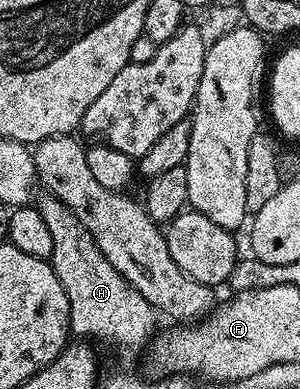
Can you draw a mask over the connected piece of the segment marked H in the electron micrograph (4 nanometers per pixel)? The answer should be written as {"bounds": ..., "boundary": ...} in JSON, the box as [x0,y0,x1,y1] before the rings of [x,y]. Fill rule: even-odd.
{"bounds":[38,192,158,350],"boundary":[[[47,192],[41,193],[38,198],[38,209],[42,212],[42,220],[46,220],[46,225],[50,228],[50,237],[54,240],[54,252],[50,261],[68,297],[68,325],[71,333],[75,337],[77,334],[80,337],[77,339],[80,340],[87,339],[84,337],[89,334],[100,342],[109,342],[112,346],[125,346],[128,350],[136,350],[139,346],[147,347],[158,330],[157,311],[153,310],[151,304],[114,269],[114,264],[110,264],[110,260],[102,256],[98,244],[94,244],[94,236],[86,232],[82,220],[78,220],[78,216],[74,216],[74,212],[70,212],[70,208],[62,204],[62,200]]]}

